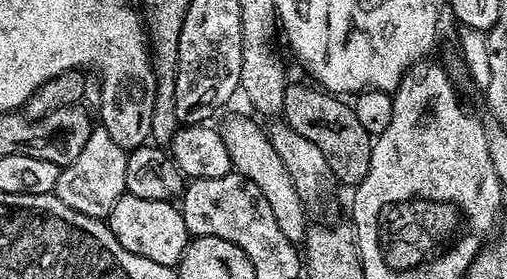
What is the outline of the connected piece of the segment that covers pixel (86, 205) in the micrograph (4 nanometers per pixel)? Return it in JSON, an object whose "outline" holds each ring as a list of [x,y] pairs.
{"outline":[[[102,126],[92,127],[85,142],[85,150],[81,150],[81,154],[77,154],[77,158],[60,171],[54,195],[58,196],[61,202],[65,202],[65,206],[81,214],[106,218],[111,215],[113,206],[127,191],[126,161],[127,152],[121,146],[117,146],[117,142],[113,142],[111,129]]]}

